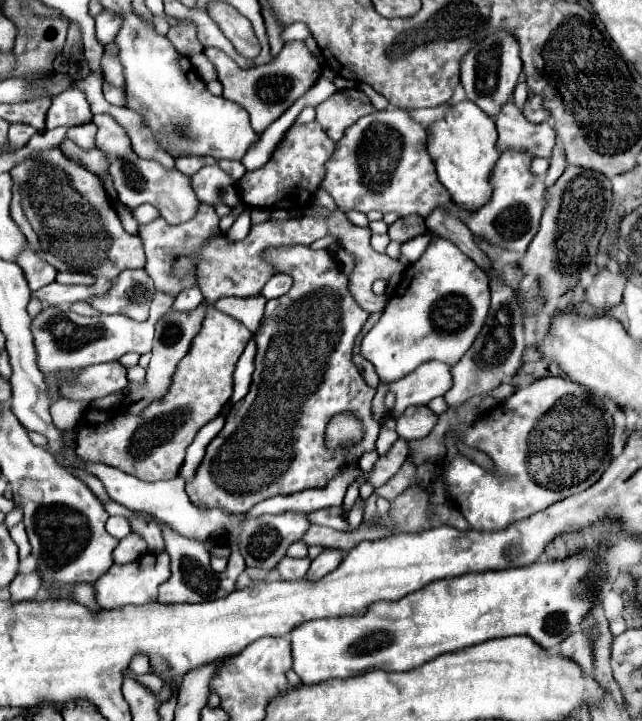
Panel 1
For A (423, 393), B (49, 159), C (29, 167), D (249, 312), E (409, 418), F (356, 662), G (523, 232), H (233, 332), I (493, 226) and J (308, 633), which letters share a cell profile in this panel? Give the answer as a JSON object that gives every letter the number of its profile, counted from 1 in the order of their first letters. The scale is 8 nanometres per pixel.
{"A":1,"B":2,"C":2,"D":3,"E":4,"F":5,"G":6,"H":7,"I":6,"J":5}

